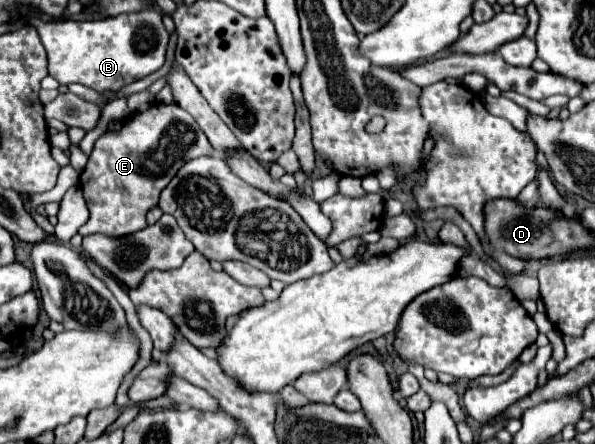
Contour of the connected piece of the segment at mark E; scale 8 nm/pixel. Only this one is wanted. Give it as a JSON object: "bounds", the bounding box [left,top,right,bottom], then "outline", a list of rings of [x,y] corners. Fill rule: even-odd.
{"bounds":[78,104,214,238],"outline":[[[152,104],[146,112],[136,112],[130,118],[126,118],[118,132],[106,130],[94,144],[88,158],[86,168],[80,174],[80,188],[84,192],[84,200],[90,210],[88,222],[78,230],[82,236],[86,234],[108,234],[112,238],[128,236],[138,230],[144,230],[146,224],[146,212],[158,204],[158,196],[168,186],[172,176],[188,162],[200,156],[212,156],[214,148],[208,142],[206,134],[200,130],[196,120],[186,114],[176,104]]]}

